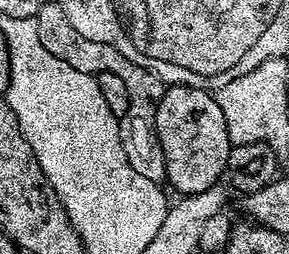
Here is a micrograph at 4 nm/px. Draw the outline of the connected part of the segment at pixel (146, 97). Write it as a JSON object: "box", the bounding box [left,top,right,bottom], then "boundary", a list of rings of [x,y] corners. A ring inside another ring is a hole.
{"box":[52,21,167,162],"boundary":[[[64,21],[62,27],[56,31],[56,45],[52,53],[62,59],[64,63],[70,64],[76,71],[83,74],[95,76],[98,73],[108,73],[117,75],[122,83],[126,84],[126,91],[129,92],[130,107],[126,109],[123,116],[119,118],[119,142],[125,154],[130,156],[136,153],[135,148],[144,149],[144,155],[152,153],[154,159],[162,162],[165,159],[158,143],[156,133],[156,115],[158,103],[161,102],[162,95],[167,86],[156,73],[144,68],[137,60],[129,54],[121,52],[112,42],[92,39],[89,34],[75,30],[74,25],[69,21]]]}

